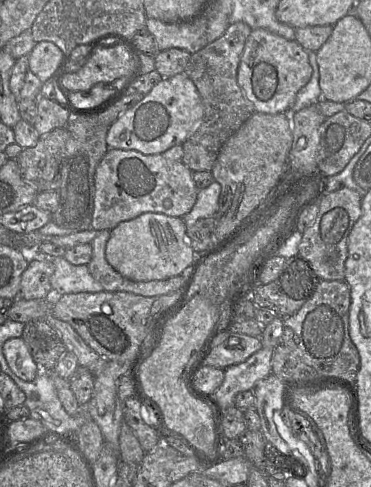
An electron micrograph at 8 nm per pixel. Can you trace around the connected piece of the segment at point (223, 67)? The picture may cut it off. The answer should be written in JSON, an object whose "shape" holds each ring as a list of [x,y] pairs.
{"shape":[[[244,22],[229,24],[222,36],[191,54],[185,73],[196,86],[204,106],[202,121],[182,144],[182,162],[191,171],[211,171],[224,143],[255,113],[237,82],[240,58],[251,31]]]}

